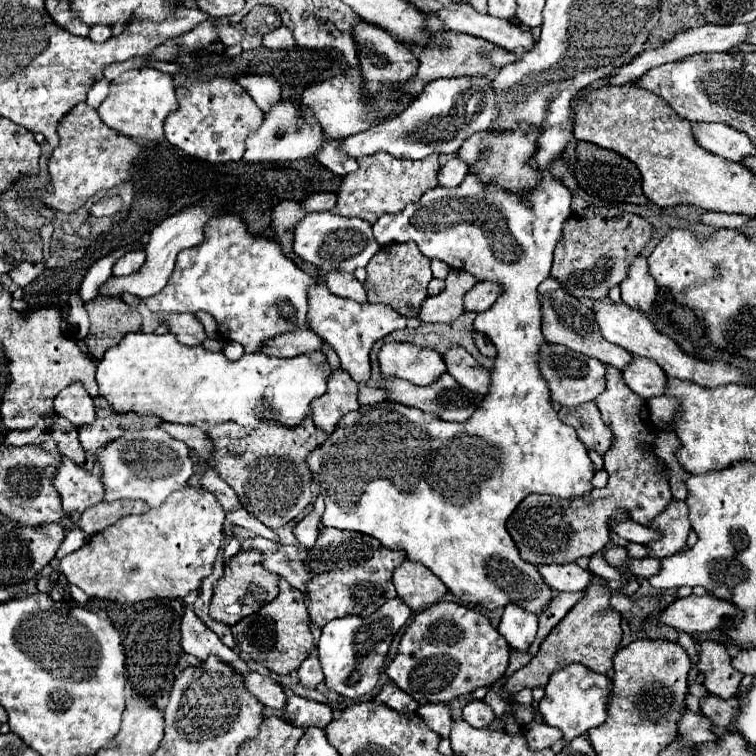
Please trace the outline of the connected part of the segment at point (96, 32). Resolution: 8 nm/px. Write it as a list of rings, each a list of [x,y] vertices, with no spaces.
[[[95,25],[95,27],[91,27],[89,39],[95,41],[95,43],[103,43],[103,41],[107,41],[111,35],[113,35],[113,27],[111,27],[111,25]]]

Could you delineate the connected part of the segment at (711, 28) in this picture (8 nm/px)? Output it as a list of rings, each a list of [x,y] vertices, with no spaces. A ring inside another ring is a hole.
[[[705,23],[703,27],[697,27],[697,29],[691,29],[691,31],[681,33],[679,37],[675,37],[673,41],[665,43],[659,49],[647,49],[647,51],[643,51],[639,57],[635,57],[635,61],[623,65],[619,71],[615,71],[611,77],[607,77],[607,83],[609,85],[625,85],[625,83],[631,83],[631,81],[639,79],[645,71],[649,71],[649,69],[653,69],[657,65],[663,65],[663,63],[669,63],[669,61],[679,61],[679,59],[689,57],[689,55],[695,55],[695,53],[711,53],[711,51],[727,53],[727,51],[737,49],[741,43],[747,41],[749,29],[751,29],[749,25],[711,25],[711,23]]]

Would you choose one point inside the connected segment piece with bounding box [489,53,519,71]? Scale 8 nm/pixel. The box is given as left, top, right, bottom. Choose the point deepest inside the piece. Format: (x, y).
(499, 60)

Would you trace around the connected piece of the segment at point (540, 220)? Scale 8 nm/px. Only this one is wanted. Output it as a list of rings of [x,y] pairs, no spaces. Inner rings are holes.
[[[467,175],[463,185],[455,189],[435,187],[423,193],[417,203],[407,205],[401,213],[381,217],[373,225],[373,235],[379,245],[415,241],[425,257],[439,259],[453,269],[465,269],[477,279],[491,279],[505,287],[487,311],[477,313],[473,323],[475,331],[489,337],[497,347],[497,359],[491,371],[491,391],[465,423],[437,421],[431,413],[393,401],[361,407],[347,413],[327,441],[309,455],[313,481],[321,487],[321,495],[325,497],[323,527],[365,533],[375,537],[387,549],[405,551],[409,561],[429,567],[459,601],[485,609],[513,603],[525,611],[541,615],[549,607],[553,589],[543,581],[535,565],[521,558],[507,533],[505,521],[531,493],[575,499],[593,489],[591,479],[595,475],[595,465],[575,429],[557,419],[547,383],[539,371],[539,349],[547,341],[541,333],[543,313],[537,285],[549,277],[553,251],[563,239],[563,223],[571,215],[569,207],[571,191],[563,183],[551,179],[551,175],[543,177],[543,183],[531,193],[531,203],[527,197],[499,191],[489,183],[481,183],[473,175]]]

